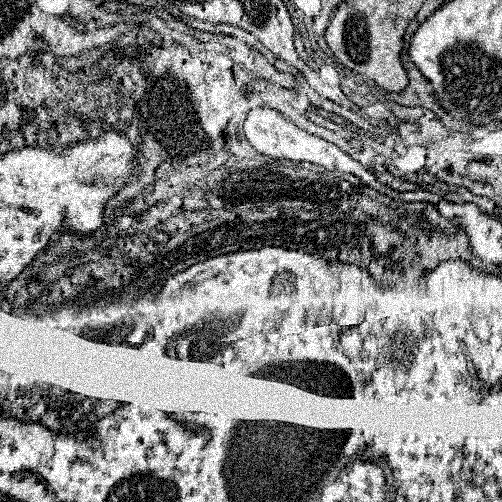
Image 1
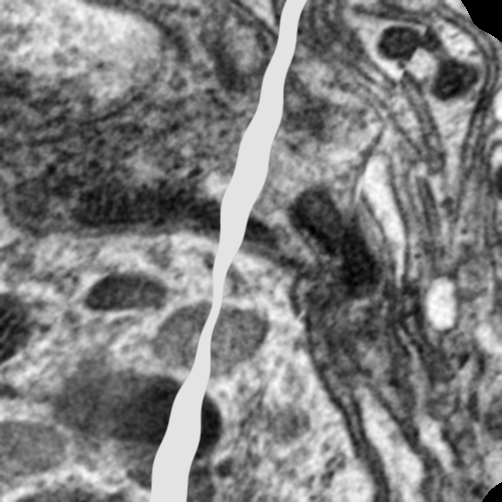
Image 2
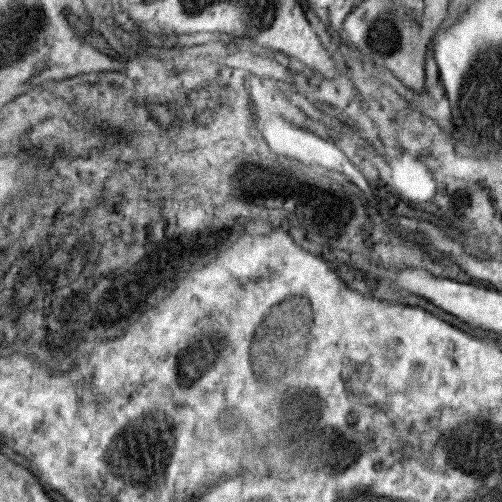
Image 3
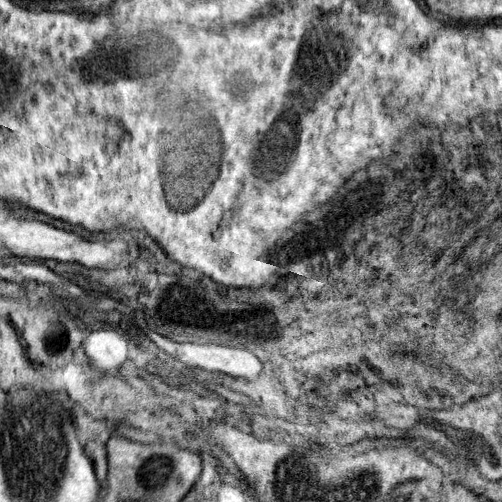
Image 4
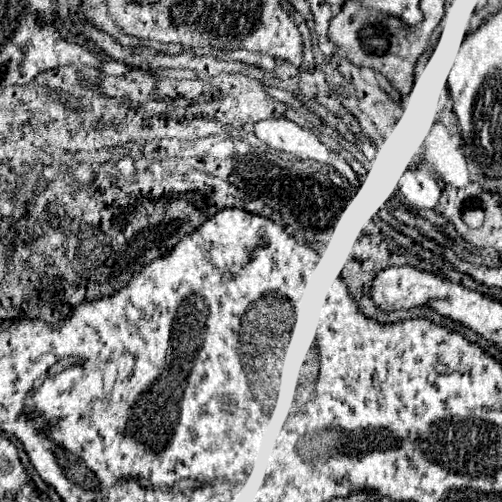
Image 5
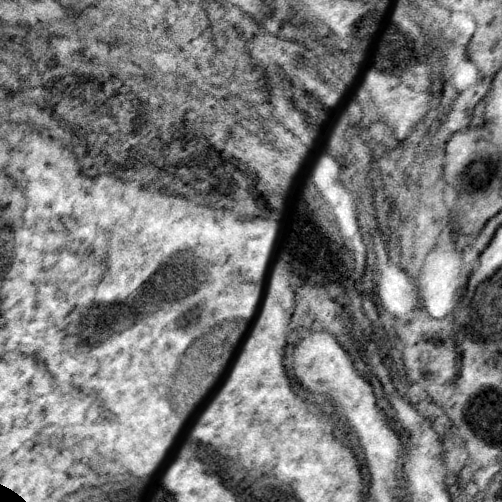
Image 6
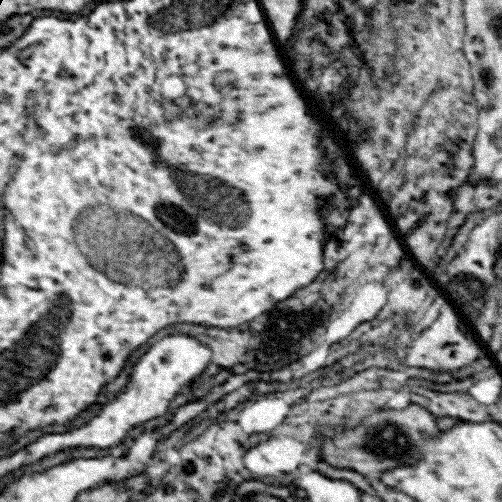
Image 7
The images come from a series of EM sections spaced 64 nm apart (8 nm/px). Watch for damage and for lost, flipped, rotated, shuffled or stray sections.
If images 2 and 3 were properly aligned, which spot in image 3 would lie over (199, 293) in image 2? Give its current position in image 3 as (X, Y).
(252, 314)

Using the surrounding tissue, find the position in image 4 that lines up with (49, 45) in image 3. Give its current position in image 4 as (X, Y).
(501, 426)

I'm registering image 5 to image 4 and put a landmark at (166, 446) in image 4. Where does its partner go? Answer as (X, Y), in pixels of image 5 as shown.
(357, 56)

